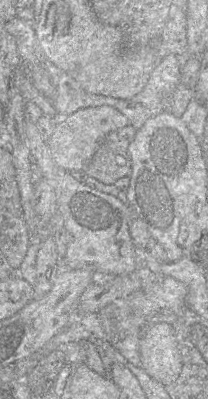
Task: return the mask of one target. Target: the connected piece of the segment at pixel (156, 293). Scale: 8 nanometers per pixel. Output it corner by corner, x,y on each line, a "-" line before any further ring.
165,276
161,281
143,290
117,298
101,310
78,314
61,332
46,343
44,355
70,342
104,340
109,342
131,364
141,366
140,341
146,328
156,322
175,324
186,304
187,286
173,277

